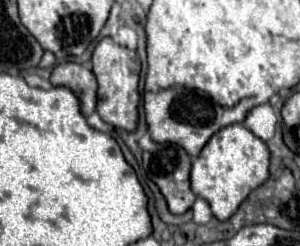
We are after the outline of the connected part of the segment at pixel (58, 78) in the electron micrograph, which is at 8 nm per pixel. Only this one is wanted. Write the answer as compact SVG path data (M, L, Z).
M77 62L59 64L59 66L55 66L49 80L53 86L65 86L65 88L73 90L73 94L79 98L83 116L89 116L95 112L97 82L95 82L93 72L87 66L77 64Z

